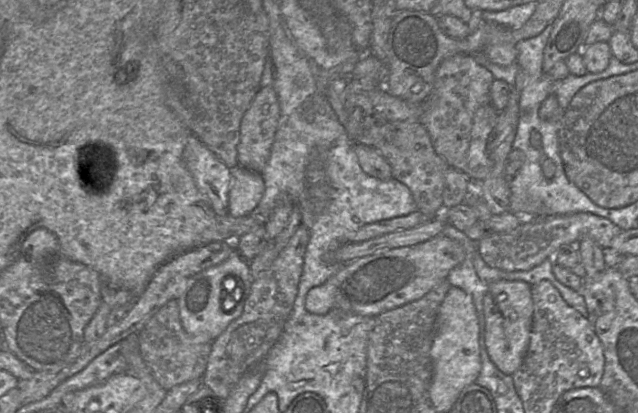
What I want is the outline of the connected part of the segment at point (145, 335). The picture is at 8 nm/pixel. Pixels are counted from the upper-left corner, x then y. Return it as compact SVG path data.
M177 300L162 306L138 333L139 351L155 380L166 390L201 378L211 352L212 341L195 339L181 324Z

